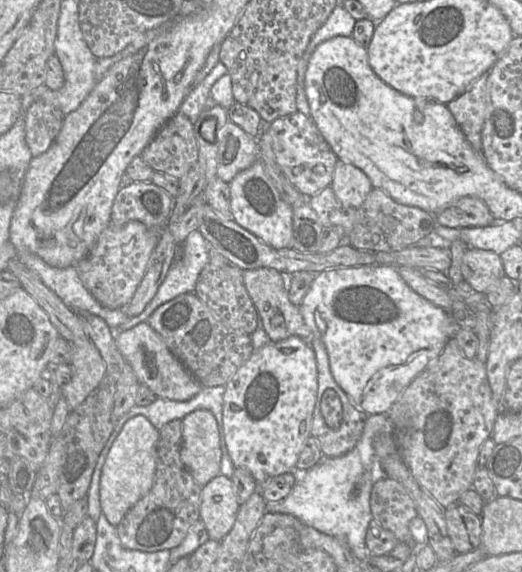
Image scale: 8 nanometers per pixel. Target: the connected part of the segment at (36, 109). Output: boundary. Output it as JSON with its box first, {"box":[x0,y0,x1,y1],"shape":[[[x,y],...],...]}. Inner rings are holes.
{"box":[25,100,65,157],"shape":[[[35,100],[25,114],[25,140],[33,157],[45,153],[58,136],[65,115],[56,106]]]}

